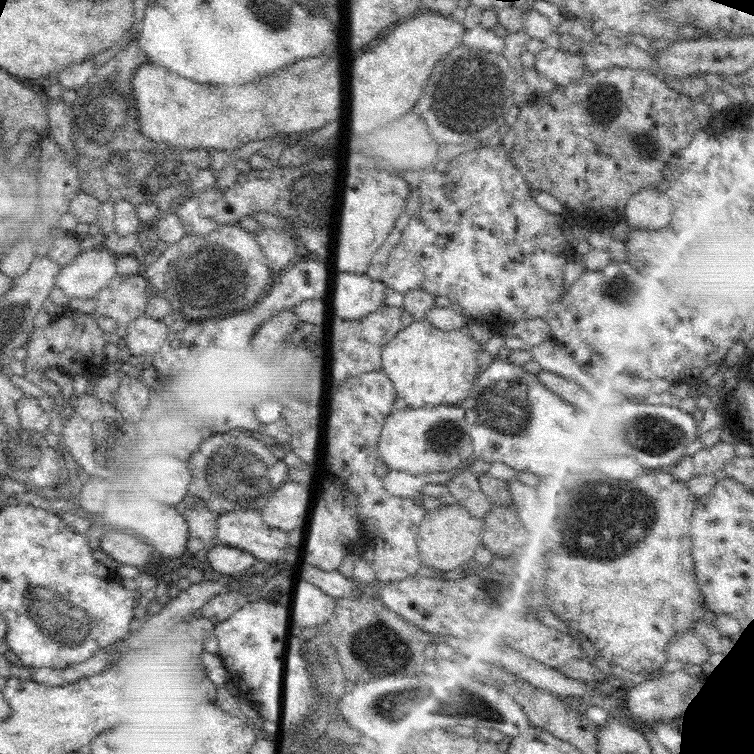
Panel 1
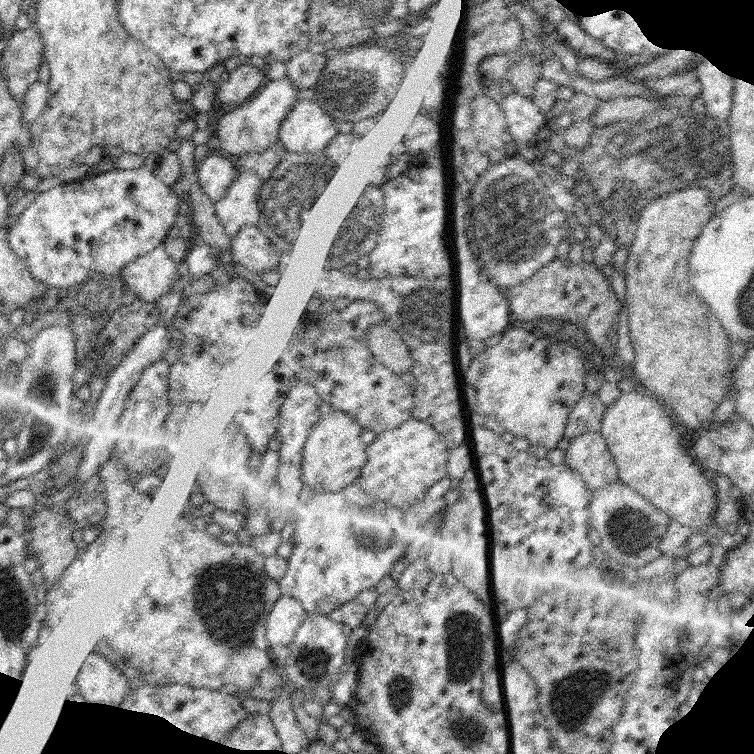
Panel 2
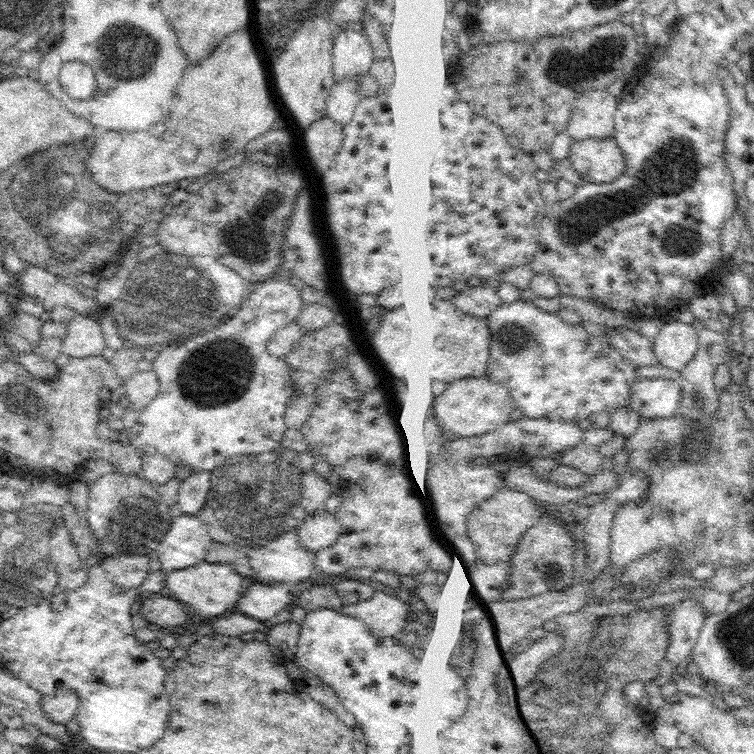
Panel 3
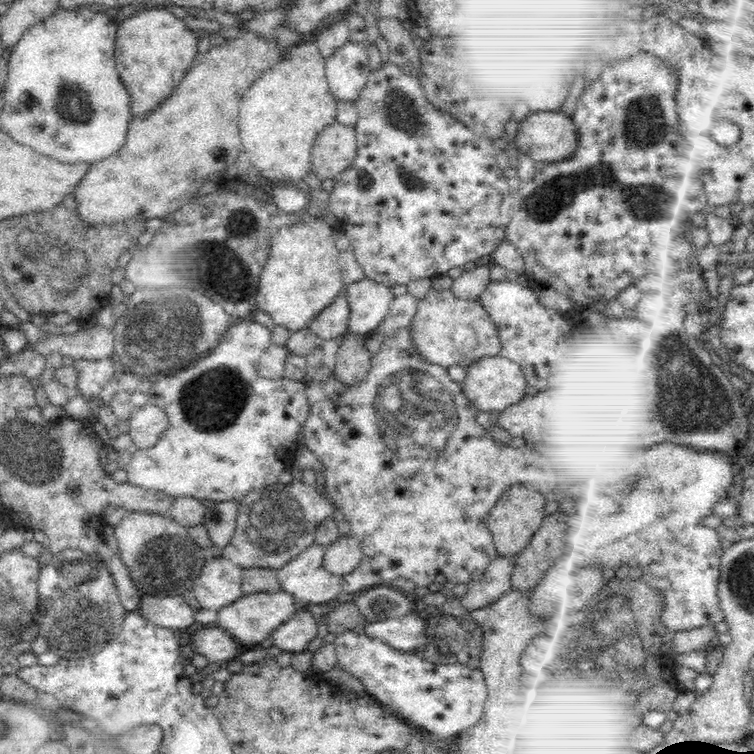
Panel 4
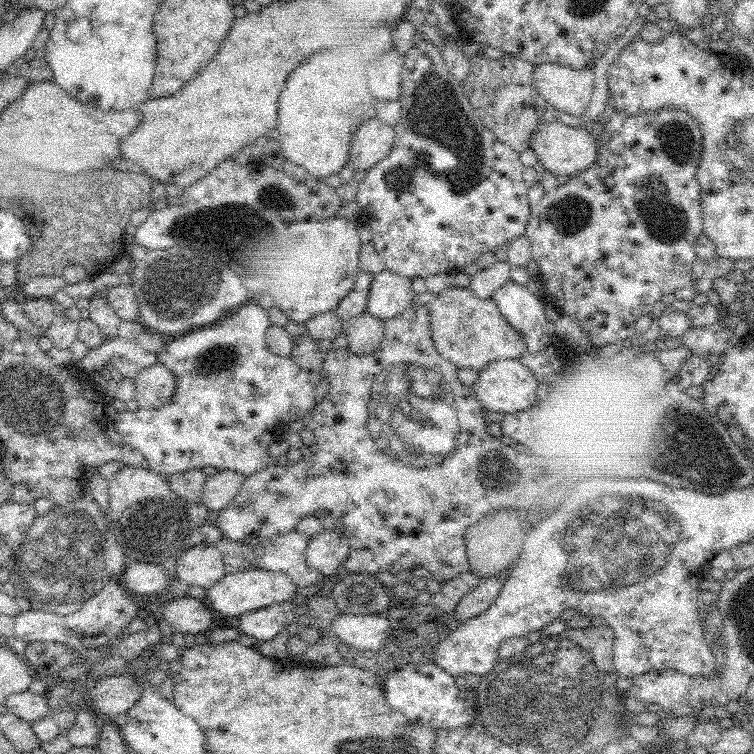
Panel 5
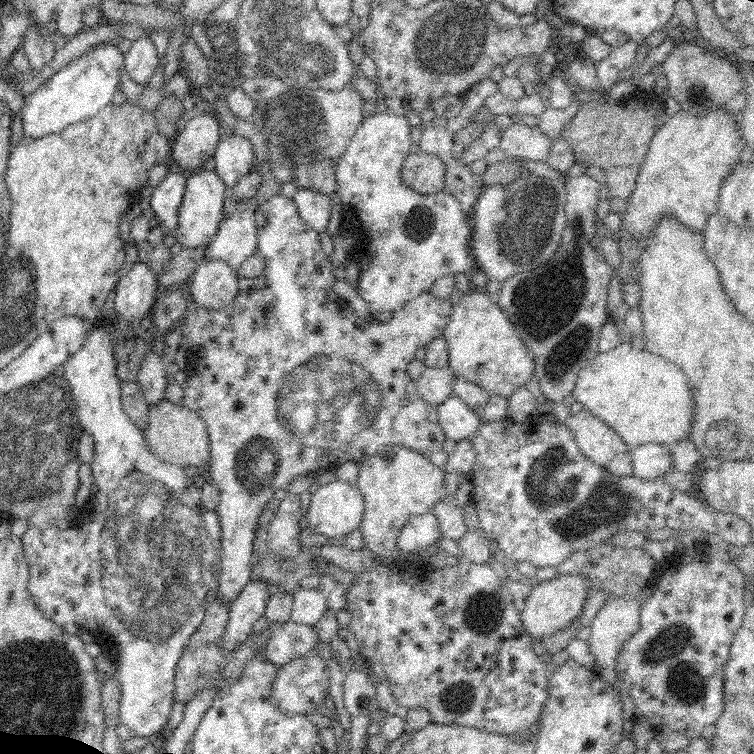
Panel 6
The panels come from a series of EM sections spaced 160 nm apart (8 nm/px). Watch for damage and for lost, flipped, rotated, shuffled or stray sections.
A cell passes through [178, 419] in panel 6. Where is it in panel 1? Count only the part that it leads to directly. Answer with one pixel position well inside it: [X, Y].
[450, 535]

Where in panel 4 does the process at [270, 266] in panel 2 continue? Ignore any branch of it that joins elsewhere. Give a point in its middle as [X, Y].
[343, 556]

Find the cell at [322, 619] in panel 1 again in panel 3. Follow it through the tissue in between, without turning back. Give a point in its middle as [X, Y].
[385, 615]

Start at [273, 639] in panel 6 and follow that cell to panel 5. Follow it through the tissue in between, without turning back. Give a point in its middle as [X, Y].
[647, 367]

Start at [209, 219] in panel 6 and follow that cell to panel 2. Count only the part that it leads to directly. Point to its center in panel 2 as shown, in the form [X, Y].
[251, 128]

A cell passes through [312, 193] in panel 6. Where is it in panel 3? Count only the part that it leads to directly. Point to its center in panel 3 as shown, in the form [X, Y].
[194, 490]

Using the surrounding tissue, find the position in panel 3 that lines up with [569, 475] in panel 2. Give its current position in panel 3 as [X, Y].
[334, 161]

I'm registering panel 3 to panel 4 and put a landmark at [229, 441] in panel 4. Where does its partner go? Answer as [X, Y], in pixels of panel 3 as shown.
[223, 408]

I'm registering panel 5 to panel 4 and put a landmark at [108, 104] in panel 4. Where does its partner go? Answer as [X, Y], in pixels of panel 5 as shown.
[147, 66]

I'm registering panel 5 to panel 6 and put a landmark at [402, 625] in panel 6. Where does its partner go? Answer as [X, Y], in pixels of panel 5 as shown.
[609, 286]

